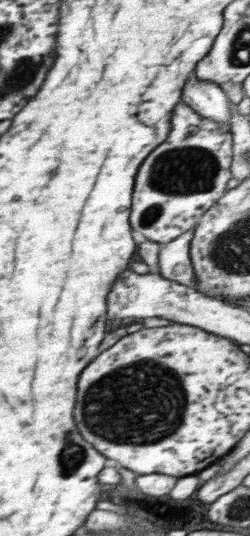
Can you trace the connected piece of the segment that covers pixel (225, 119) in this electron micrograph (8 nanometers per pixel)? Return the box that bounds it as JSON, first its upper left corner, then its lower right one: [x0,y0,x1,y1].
[181,75,230,128]

